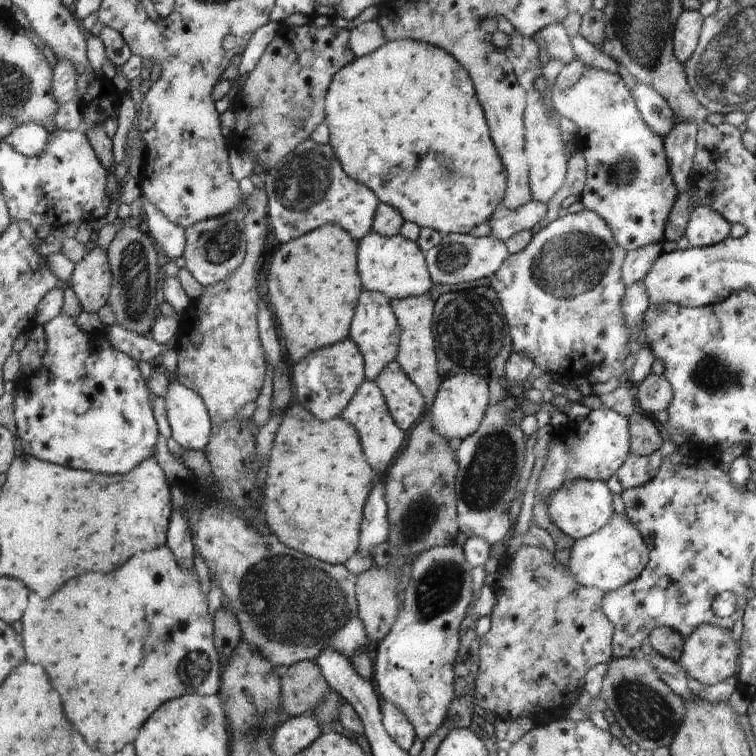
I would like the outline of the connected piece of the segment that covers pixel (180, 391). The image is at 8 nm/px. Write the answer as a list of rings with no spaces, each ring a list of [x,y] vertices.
[[[178,381],[168,384],[166,402],[167,419],[172,438],[185,450],[205,450],[214,426],[203,397]]]

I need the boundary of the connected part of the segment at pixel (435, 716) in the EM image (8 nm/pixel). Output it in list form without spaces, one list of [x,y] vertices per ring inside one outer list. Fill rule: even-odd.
[[[458,544],[432,547],[420,553],[411,561],[411,565],[412,576],[405,589],[403,608],[398,612],[386,638],[373,648],[372,679],[377,682],[380,699],[400,708],[414,726],[416,737],[425,741],[442,726],[448,706],[454,698],[452,664],[460,646],[460,622],[466,618],[468,606],[472,602],[472,568],[468,566],[468,560],[464,560],[463,547]]]

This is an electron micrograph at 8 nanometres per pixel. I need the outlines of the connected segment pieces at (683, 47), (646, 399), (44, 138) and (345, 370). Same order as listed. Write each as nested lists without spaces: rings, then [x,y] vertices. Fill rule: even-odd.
[[[683,9],[674,32],[674,51],[678,59],[685,63],[695,54],[699,36],[703,30],[703,14],[697,10]]]
[[[650,373],[637,384],[637,404],[643,412],[657,414],[672,406],[673,390],[668,379],[662,375]]]
[[[30,122],[20,124],[8,138],[14,148],[26,156],[42,156],[48,150],[52,133],[43,124]]]
[[[350,338],[310,352],[300,362],[291,366],[290,372],[296,388],[296,402],[320,421],[340,417],[360,384],[366,380],[364,357],[355,341]]]

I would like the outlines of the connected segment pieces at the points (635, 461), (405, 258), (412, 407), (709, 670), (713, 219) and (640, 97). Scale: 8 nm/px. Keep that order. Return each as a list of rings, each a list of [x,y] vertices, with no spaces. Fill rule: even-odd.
[[[659,451],[648,456],[630,453],[616,473],[620,484],[624,489],[629,489],[650,483],[659,474],[660,467],[663,466],[663,457]]]
[[[368,232],[363,236],[360,239],[359,270],[366,290],[380,292],[390,299],[420,296],[426,294],[432,286],[422,249],[417,242],[412,242],[402,235],[387,237],[380,236],[380,233]]]
[[[397,362],[384,366],[375,380],[382,390],[388,410],[400,430],[410,430],[424,412],[424,397]]]
[[[700,624],[700,627],[694,628],[692,634],[683,638],[683,641],[683,652],[678,662],[682,664],[688,678],[697,681],[698,684],[712,686],[738,673],[742,648],[740,638],[735,638],[731,630],[724,630],[722,626],[714,624]]]
[[[696,206],[685,230],[686,240],[692,247],[711,247],[730,237],[731,224],[710,206]]]
[[[635,80],[631,91],[638,105],[640,116],[648,128],[658,136],[666,136],[674,124],[674,113],[668,102],[652,86]]]

